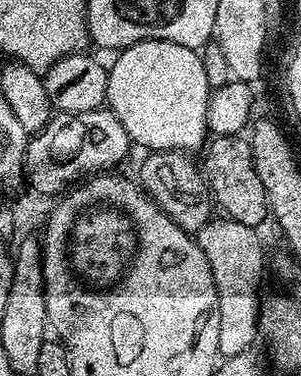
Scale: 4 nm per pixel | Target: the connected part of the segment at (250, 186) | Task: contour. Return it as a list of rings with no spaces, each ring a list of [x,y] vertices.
[[[242,134],[216,135],[206,144],[207,156],[201,159],[211,198],[226,218],[237,221],[246,227],[258,228],[259,222],[269,215],[265,189],[253,161],[250,142]]]

